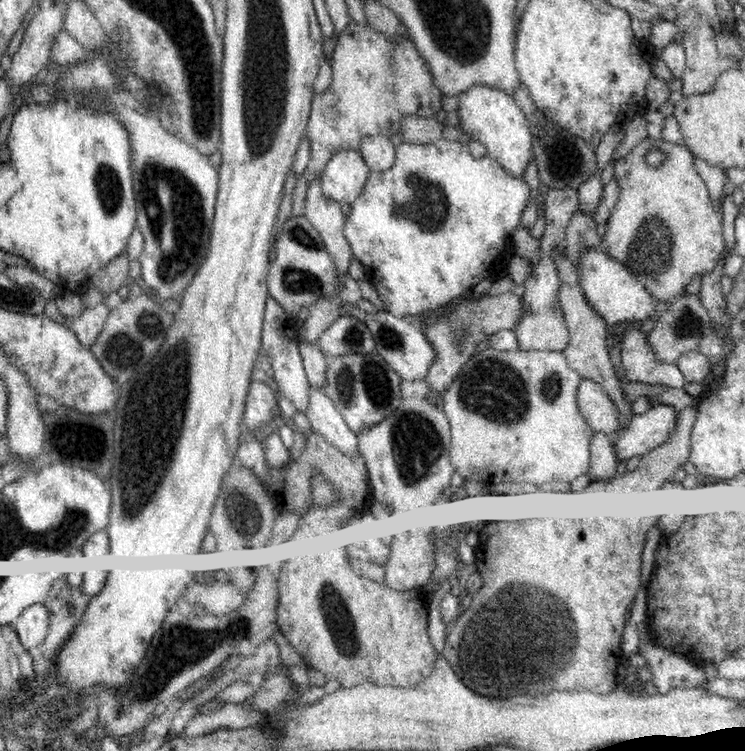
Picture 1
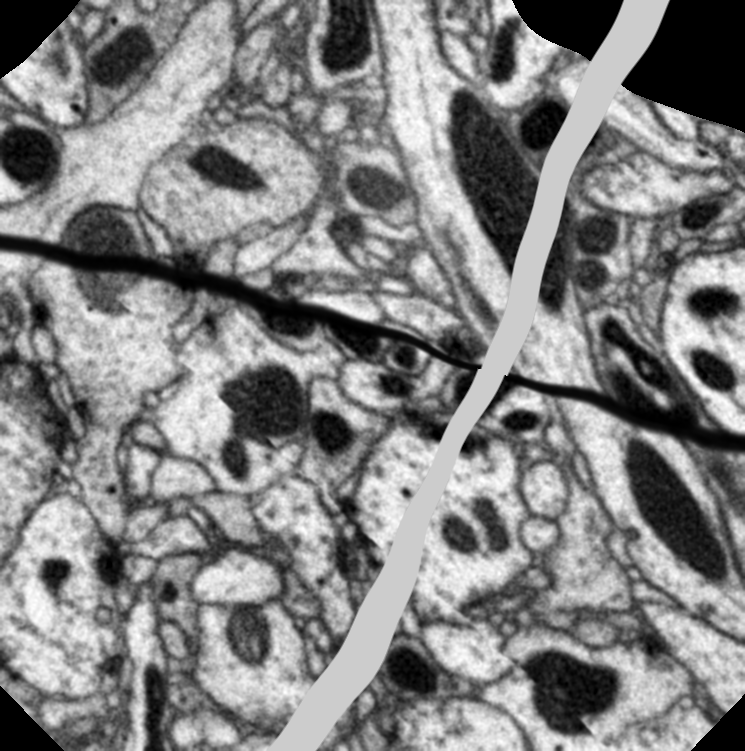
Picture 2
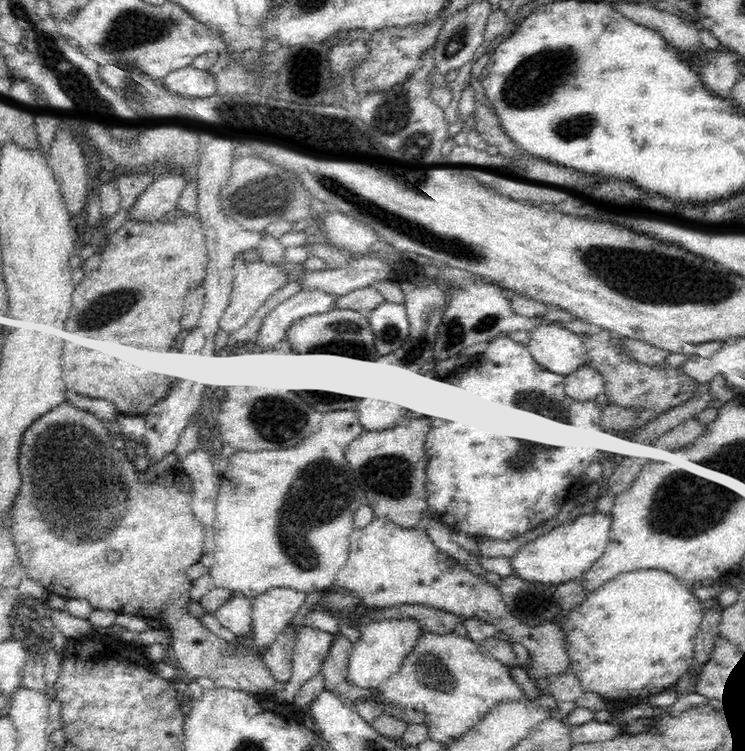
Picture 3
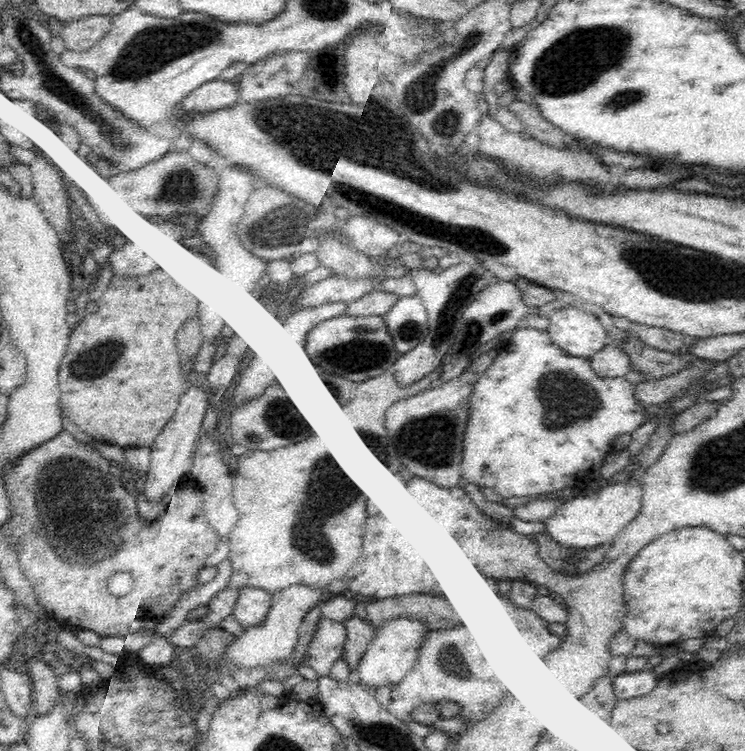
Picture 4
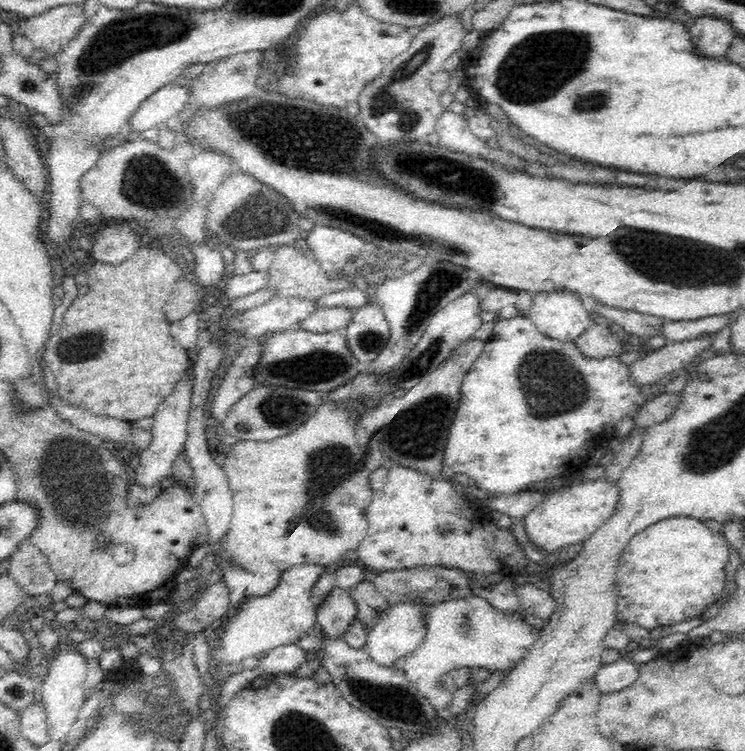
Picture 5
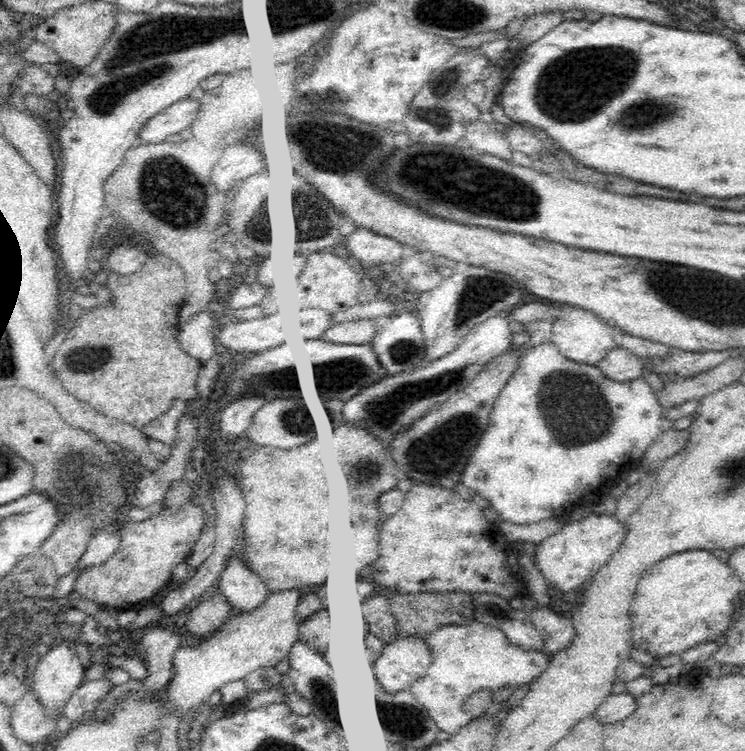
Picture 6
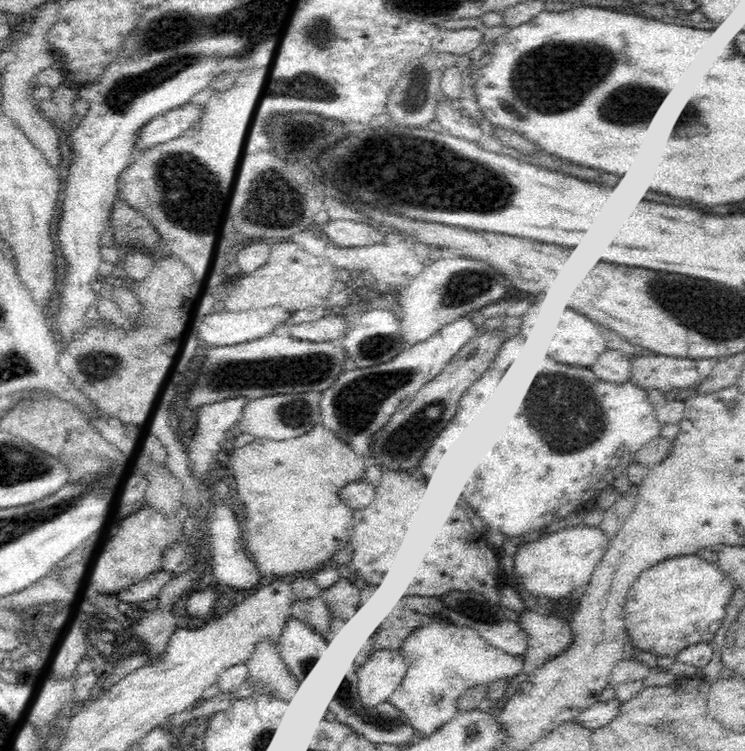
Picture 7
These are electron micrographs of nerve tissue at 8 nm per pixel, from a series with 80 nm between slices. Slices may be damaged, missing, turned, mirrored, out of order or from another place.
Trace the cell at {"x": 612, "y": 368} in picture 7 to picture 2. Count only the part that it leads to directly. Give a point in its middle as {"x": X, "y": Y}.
{"x": 538, "y": 535}

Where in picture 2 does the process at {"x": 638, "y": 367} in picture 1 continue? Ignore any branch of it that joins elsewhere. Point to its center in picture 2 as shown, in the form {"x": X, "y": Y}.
{"x": 177, "y": 535}

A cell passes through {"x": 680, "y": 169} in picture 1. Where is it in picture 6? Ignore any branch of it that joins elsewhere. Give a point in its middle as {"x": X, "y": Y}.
{"x": 467, "y": 658}

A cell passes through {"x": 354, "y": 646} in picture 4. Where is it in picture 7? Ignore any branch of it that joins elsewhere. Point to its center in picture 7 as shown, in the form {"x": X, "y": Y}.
{"x": 342, "y": 597}

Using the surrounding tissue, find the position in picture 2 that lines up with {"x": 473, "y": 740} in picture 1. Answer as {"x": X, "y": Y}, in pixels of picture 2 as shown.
{"x": 63, "y": 168}

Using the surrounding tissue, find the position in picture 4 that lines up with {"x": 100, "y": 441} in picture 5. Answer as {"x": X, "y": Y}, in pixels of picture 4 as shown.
{"x": 103, "y": 467}

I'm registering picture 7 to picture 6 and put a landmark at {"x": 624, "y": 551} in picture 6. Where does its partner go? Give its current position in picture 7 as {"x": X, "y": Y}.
{"x": 615, "y": 556}

